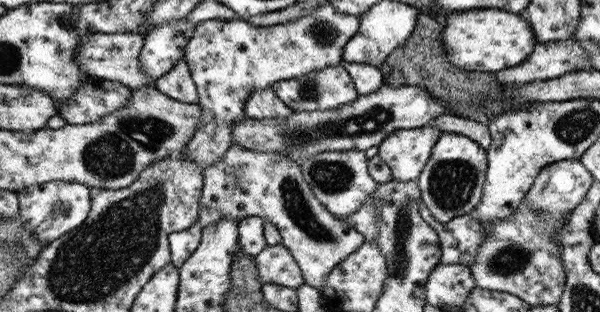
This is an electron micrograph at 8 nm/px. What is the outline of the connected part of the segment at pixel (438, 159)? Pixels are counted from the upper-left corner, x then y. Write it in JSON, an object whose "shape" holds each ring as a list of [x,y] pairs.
{"shape":[[[443,132],[433,145],[423,171],[418,175],[423,208],[441,223],[473,214],[482,196],[486,171],[486,150],[467,136]]]}

